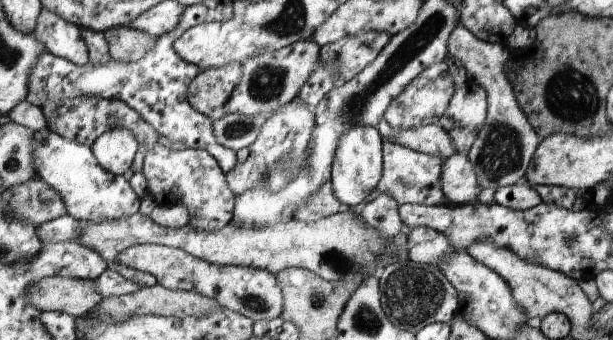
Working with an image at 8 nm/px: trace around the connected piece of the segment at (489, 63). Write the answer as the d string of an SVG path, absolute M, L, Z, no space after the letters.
M460 22L450 33L448 49L449 56L461 60L469 78L485 87L489 93L488 117L466 155L473 163L478 184L482 189L496 191L521 182L542 140L519 107L513 88L505 74L505 60L509 58L509 49L504 44L487 43L479 39Z

